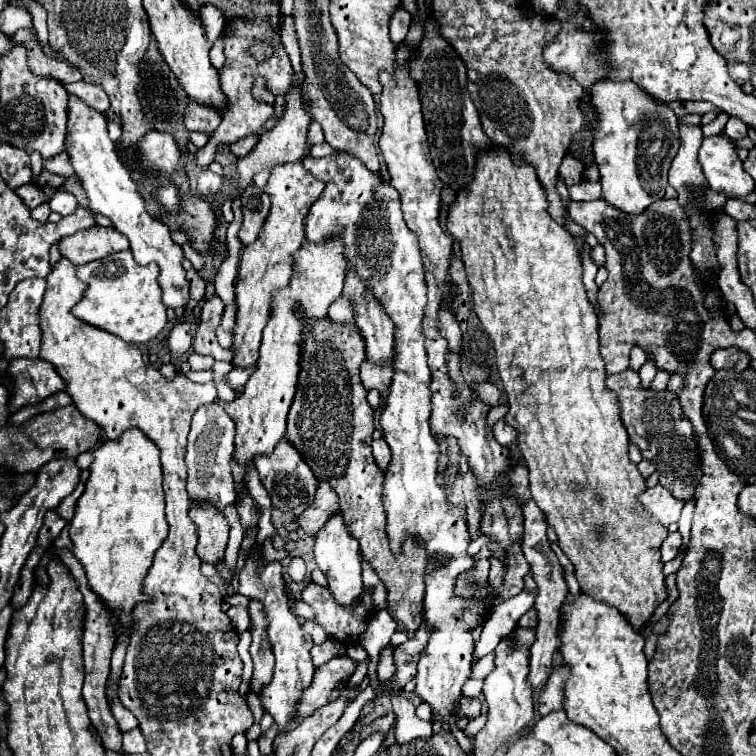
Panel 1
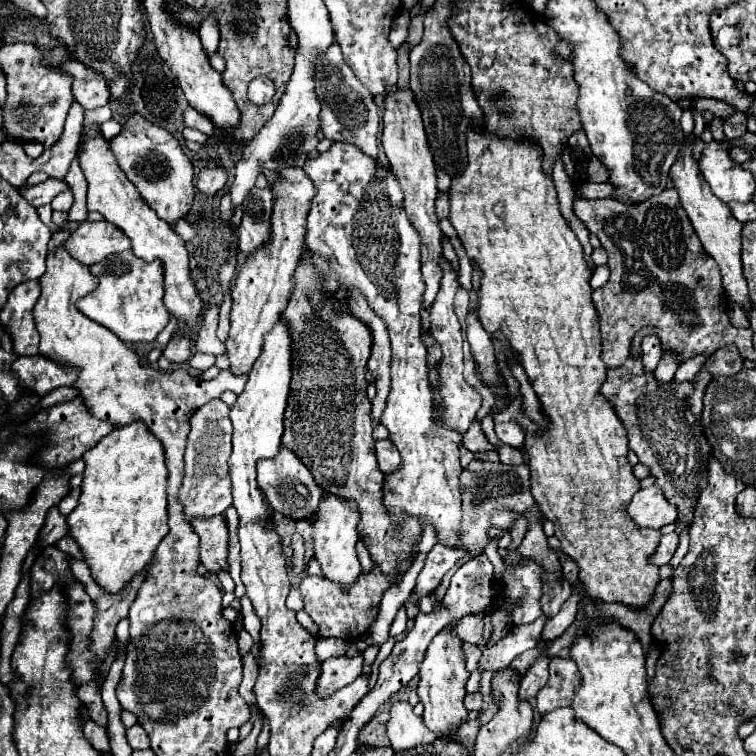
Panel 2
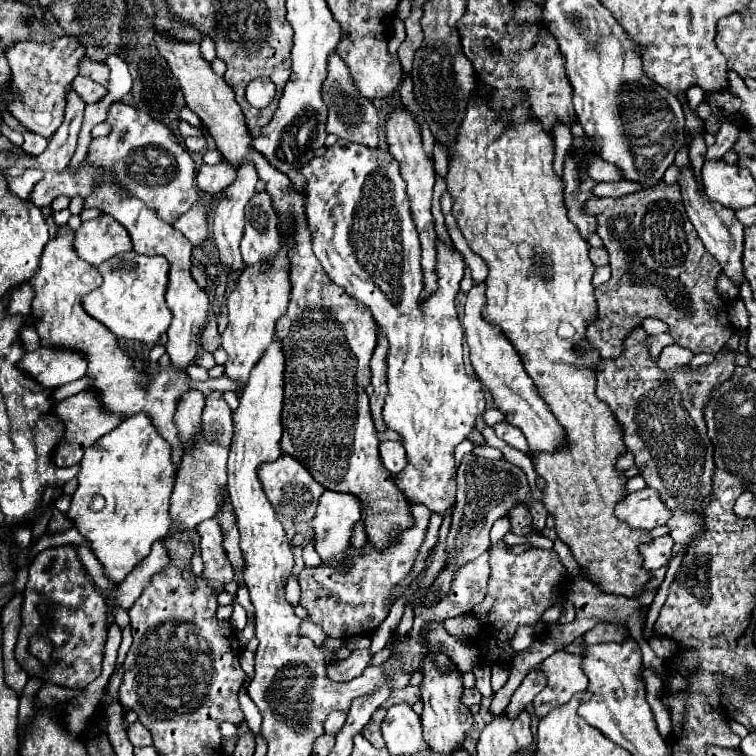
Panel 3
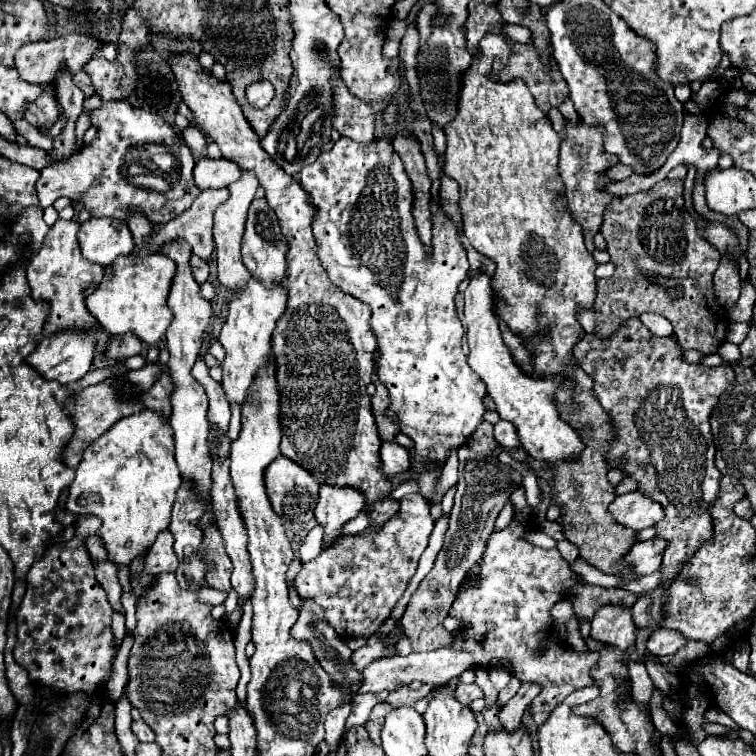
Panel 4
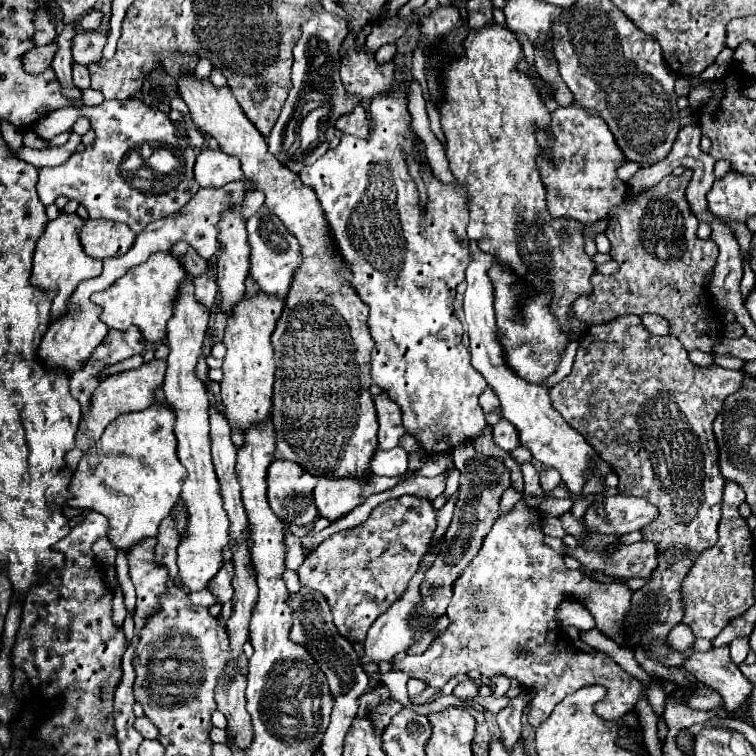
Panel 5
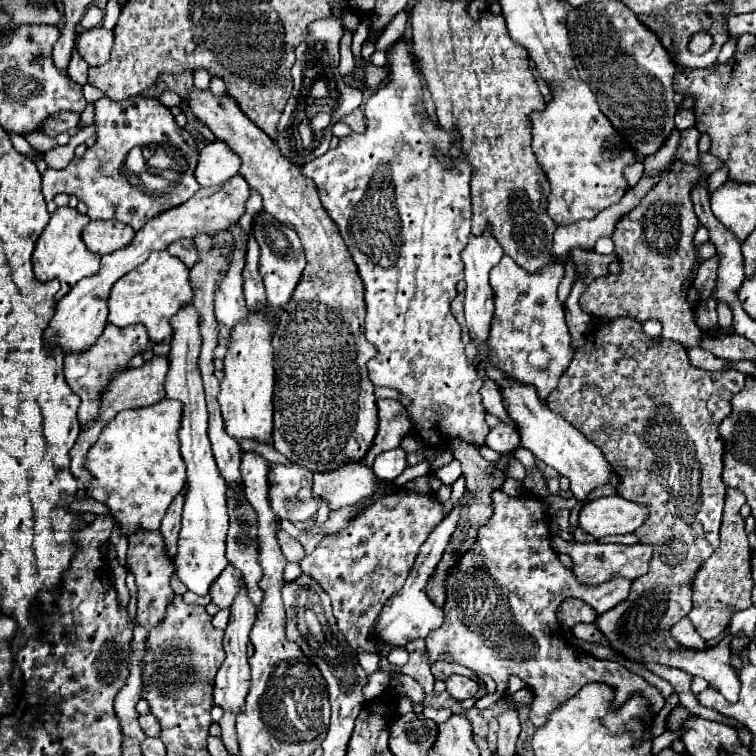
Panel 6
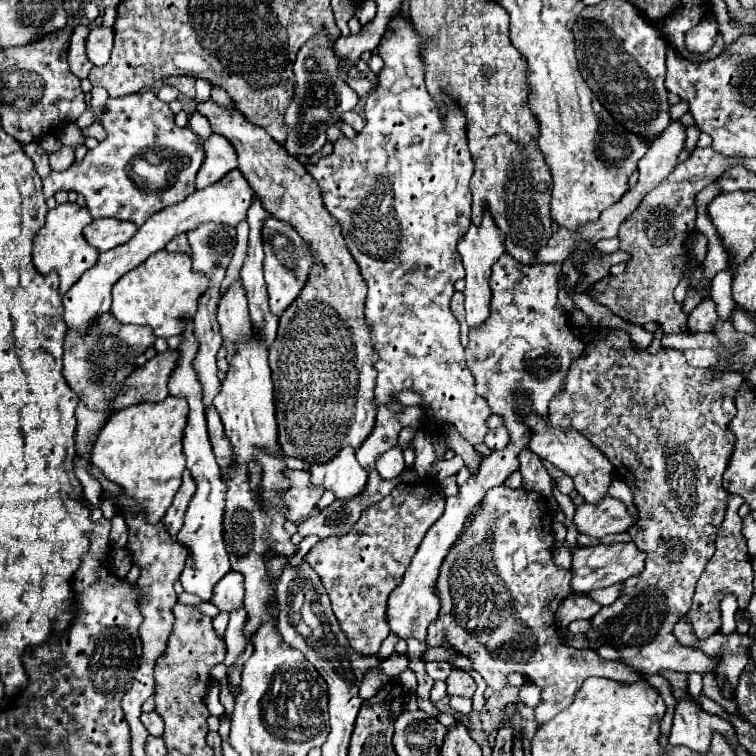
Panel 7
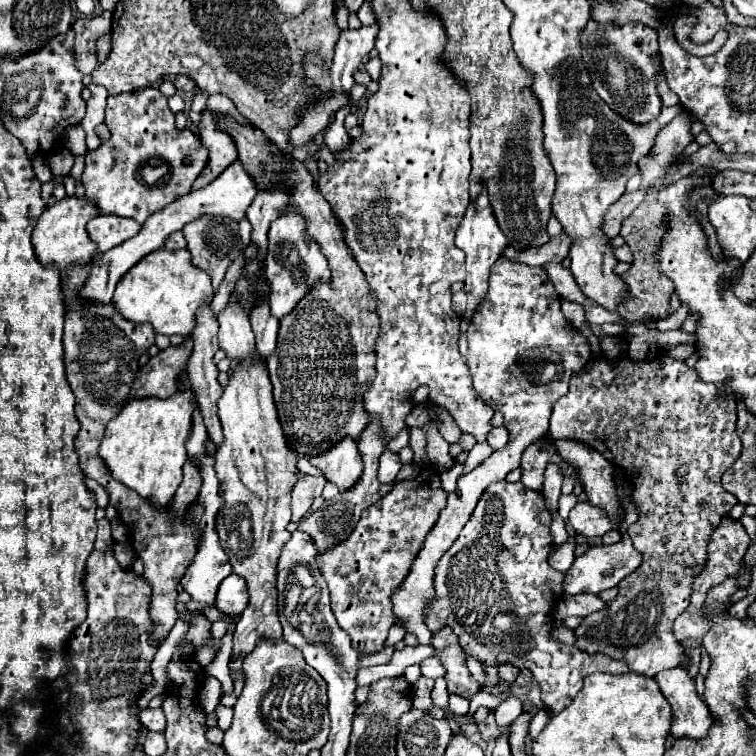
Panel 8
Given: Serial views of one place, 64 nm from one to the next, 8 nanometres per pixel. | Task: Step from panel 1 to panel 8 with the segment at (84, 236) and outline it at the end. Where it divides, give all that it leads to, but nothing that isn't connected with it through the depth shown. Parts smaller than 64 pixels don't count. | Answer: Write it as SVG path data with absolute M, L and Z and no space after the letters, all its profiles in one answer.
M100 214L98 218L90 220L86 226L90 240L98 246L98 252L106 252L106 250L126 242L128 238L138 234L140 228L142 228L142 224L138 224L136 220L120 218L114 214Z

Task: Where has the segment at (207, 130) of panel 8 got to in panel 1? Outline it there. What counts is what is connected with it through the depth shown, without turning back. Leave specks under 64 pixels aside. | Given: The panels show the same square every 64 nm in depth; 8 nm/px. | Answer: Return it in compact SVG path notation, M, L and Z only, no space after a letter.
M204 170L198 178L198 192L204 194L204 196L214 196L222 186L222 176L210 172L210 170Z

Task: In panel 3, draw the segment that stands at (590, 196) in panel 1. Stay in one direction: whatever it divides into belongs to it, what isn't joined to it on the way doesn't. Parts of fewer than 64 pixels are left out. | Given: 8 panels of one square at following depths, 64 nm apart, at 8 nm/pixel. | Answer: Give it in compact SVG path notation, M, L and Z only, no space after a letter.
M618 180L618 182L600 182L594 186L594 192L598 196L626 196L632 192L642 190L640 182L630 182L630 180Z

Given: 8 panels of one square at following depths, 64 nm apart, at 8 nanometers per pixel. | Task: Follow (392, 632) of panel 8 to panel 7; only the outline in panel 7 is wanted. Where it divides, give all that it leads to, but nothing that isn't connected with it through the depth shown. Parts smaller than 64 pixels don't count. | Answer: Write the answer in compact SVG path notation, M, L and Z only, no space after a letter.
M390 633L387 638L382 642L380 650L378 652L378 657L384 661L390 654L393 653L395 645L399 641L399 637Z

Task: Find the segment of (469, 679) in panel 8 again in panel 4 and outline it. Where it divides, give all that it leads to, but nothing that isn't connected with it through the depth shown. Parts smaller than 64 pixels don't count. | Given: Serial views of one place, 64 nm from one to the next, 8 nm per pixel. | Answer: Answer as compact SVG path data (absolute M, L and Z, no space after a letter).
M460 684L456 688L456 700L466 706L470 706L478 698L484 698L484 692L476 684Z

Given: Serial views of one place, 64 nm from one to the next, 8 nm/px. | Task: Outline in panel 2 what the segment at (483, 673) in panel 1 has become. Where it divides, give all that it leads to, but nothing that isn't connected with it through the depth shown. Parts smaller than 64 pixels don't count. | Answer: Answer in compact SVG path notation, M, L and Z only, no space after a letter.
M540 616L530 626L514 626L498 644L484 648L482 658L478 662L478 668L492 670L492 672L506 668L518 654L536 646L534 642L540 638L546 620L548 620L548 616Z

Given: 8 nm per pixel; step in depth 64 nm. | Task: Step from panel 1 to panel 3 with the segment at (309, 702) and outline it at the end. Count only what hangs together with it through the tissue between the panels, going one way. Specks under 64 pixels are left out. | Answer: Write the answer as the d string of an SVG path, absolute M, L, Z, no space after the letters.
M370 648L354 650L344 662L338 662L338 666L336 664L328 666L328 678L332 678L334 682L348 682L348 680L360 676L372 658L374 658L374 654L370 652Z

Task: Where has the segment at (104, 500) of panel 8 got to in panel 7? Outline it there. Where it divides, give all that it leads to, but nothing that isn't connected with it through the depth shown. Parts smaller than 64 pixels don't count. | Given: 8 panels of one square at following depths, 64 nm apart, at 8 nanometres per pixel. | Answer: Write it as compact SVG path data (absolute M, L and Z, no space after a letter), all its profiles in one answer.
M76 458L76 476L78 476L80 484L84 486L84 496L86 496L86 500L88 500L92 506L98 508L98 506L104 502L102 486L100 486L100 482L98 482L96 478L92 478L92 476L88 474L86 462L80 460L80 458Z

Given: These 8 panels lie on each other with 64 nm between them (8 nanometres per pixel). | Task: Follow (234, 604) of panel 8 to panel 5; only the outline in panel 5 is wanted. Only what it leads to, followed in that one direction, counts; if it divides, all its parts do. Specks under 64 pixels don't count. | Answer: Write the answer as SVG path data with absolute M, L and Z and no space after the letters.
M224 552L224 568L220 568L220 574L216 574L216 578L212 578L212 582L208 584L208 590L218 598L218 604L226 604L232 600L234 594L232 578L234 578L234 564L230 552Z

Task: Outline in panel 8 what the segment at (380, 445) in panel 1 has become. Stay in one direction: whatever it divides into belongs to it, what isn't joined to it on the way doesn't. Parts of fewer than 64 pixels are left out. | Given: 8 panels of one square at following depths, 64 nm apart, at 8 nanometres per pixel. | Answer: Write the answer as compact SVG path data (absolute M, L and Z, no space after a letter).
M384 452L384 454L380 456L378 482L380 482L380 484L392 484L400 468L402 468L402 462L400 462L398 454L394 454L394 452Z

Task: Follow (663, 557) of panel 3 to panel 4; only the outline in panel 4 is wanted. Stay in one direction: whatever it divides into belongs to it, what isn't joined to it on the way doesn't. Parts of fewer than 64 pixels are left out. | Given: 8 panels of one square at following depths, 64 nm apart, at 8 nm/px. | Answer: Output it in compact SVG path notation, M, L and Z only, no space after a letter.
M662 538L646 540L646 542L636 542L626 554L624 562L628 562L628 570L636 576L648 576L660 568L662 562L662 552L664 552L664 542Z

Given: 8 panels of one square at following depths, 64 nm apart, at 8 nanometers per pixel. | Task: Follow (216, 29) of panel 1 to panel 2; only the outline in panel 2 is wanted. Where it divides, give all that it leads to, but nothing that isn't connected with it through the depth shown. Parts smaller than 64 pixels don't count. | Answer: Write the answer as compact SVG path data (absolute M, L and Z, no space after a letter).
M208 18L208 22L202 22L198 34L200 34L200 40L202 40L204 52L208 56L212 56L216 52L216 48L218 48L218 38L220 38L220 34L216 30L216 22L212 22L212 18Z

